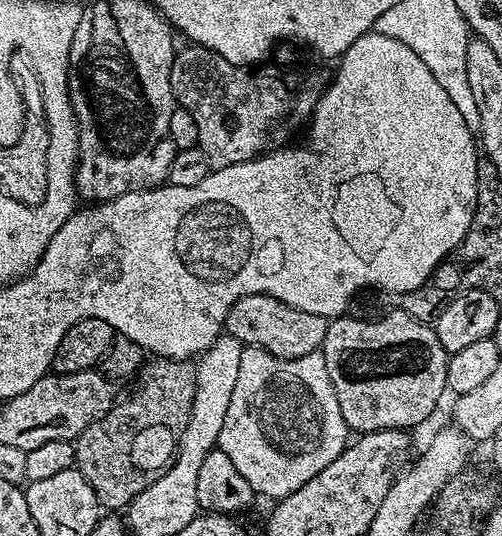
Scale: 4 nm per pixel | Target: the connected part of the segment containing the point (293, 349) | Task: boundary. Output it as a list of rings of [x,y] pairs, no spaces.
[[[251,294],[242,296],[233,304],[224,318],[224,330],[230,337],[237,338],[241,347],[253,346],[276,358],[301,358],[323,347],[328,323],[329,319],[314,316],[314,312],[290,308],[290,304],[274,296]]]

